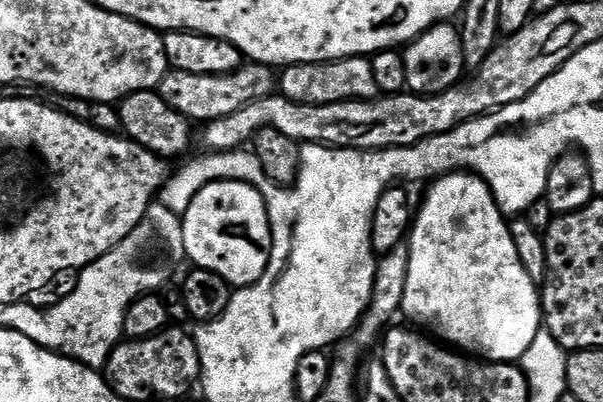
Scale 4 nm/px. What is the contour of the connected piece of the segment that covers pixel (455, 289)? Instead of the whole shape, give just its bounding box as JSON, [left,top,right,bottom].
[402,171,544,363]

